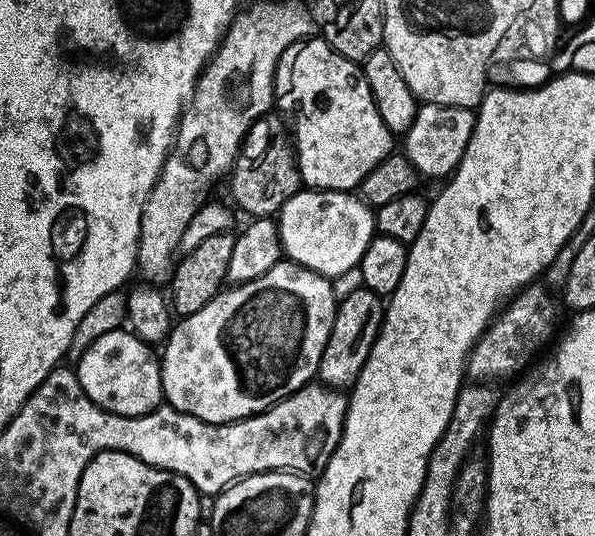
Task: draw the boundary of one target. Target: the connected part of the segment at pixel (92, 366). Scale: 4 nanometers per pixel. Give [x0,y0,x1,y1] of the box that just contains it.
[75,328,164,418]

